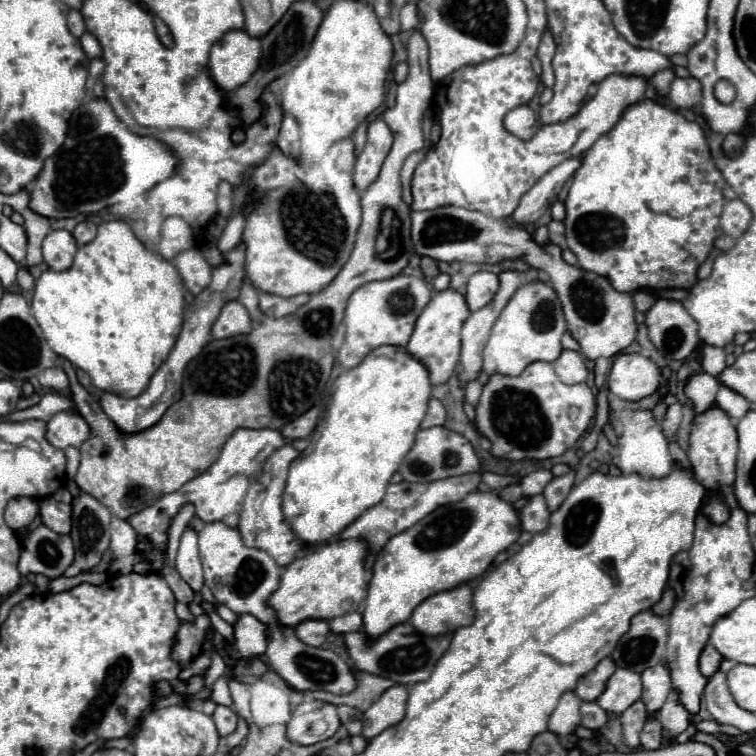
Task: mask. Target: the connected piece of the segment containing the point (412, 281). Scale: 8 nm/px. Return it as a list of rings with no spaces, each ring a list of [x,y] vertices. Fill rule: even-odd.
[[[399,274],[389,280],[369,282],[351,294],[345,310],[345,340],[339,348],[337,360],[343,368],[357,366],[373,348],[383,344],[393,344],[397,348],[405,348],[409,336],[413,334],[417,316],[423,312],[427,302],[431,300],[429,284],[423,278],[413,278]]]

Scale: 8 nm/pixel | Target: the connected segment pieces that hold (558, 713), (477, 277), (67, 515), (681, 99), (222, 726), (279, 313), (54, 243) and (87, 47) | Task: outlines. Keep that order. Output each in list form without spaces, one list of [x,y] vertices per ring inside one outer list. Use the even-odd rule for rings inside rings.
[[[571,690],[565,692],[561,696],[555,712],[549,718],[549,732],[553,732],[559,738],[573,734],[577,730],[577,726],[581,724],[579,706],[581,706],[581,700],[577,700],[577,696]]]
[[[475,272],[469,278],[467,284],[467,304],[471,310],[483,308],[485,304],[489,304],[495,296],[495,292],[499,290],[499,276],[493,272]]]
[[[43,498],[39,502],[41,518],[47,528],[51,528],[57,534],[69,534],[71,532],[71,516],[73,516],[73,506],[71,504],[61,504],[55,502],[53,498]]]
[[[675,78],[669,88],[669,100],[677,108],[691,108],[701,100],[701,84],[695,78]]]
[[[217,706],[213,712],[213,720],[221,736],[229,736],[237,728],[237,712],[227,706]]]
[[[261,294],[259,296],[259,308],[263,314],[267,314],[271,318],[283,318],[287,314],[293,314],[307,300],[309,300],[309,296],[281,298],[281,296],[273,296],[273,294]]]
[[[51,230],[43,240],[43,260],[55,272],[67,270],[73,264],[75,252],[77,242],[67,230]]]
[[[85,32],[85,34],[81,36],[81,46],[83,46],[87,58],[99,58],[99,56],[101,56],[101,44],[97,42],[97,38],[95,38],[93,34]]]

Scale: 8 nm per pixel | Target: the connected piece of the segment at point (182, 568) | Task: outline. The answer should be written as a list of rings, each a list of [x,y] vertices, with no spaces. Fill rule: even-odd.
[[[187,528],[181,544],[179,544],[179,558],[177,558],[177,572],[181,578],[193,588],[193,592],[199,592],[203,588],[203,572],[201,562],[197,558],[197,534]]]

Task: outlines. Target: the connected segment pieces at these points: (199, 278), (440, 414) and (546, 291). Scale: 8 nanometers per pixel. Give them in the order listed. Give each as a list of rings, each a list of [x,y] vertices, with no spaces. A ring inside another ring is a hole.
[[[197,248],[179,252],[173,258],[173,264],[177,266],[177,270],[183,278],[183,284],[191,294],[197,296],[203,288],[209,286],[211,276],[213,276],[213,268],[209,266],[209,262],[201,256],[201,252]]]
[[[431,398],[429,402],[429,410],[421,422],[421,428],[433,428],[433,426],[443,426],[445,424],[445,406],[437,400],[437,398]]]
[[[543,282],[525,284],[525,286],[521,286],[513,294],[513,298],[509,300],[509,304],[503,308],[501,316],[493,324],[491,338],[489,338],[489,342],[487,342],[485,350],[483,350],[483,372],[487,372],[489,376],[493,376],[493,374],[519,376],[529,364],[533,364],[537,360],[541,360],[541,362],[553,362],[563,352],[563,348],[561,348],[561,336],[563,336],[563,332],[565,332],[565,318],[563,318],[561,304],[559,304],[557,294],[553,292],[553,288],[549,288]]]

